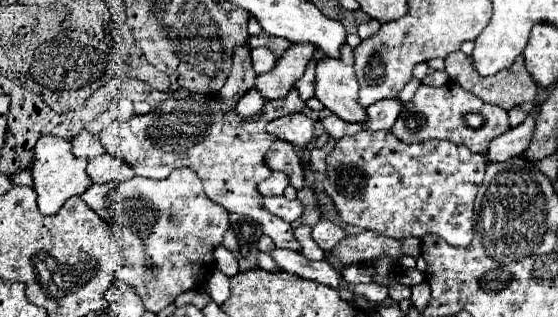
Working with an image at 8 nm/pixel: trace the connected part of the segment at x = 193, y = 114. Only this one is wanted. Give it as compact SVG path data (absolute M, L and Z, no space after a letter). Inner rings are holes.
M295 88L283 100L265 102L263 114L245 120L239 118L235 108L227 110L227 104L219 104L215 96L195 94L185 100L165 100L145 116L133 116L129 122L115 124L99 134L99 142L107 154L117 156L143 178L163 180L177 168L191 168L203 180L205 194L215 204L223 206L231 214L243 214L259 222L277 248L301 250L293 236L293 226L263 210L263 196L259 194L257 184L271 174L265 166L265 154L273 146L275 138L265 132L265 124L279 116L303 110L305 102L299 98Z

